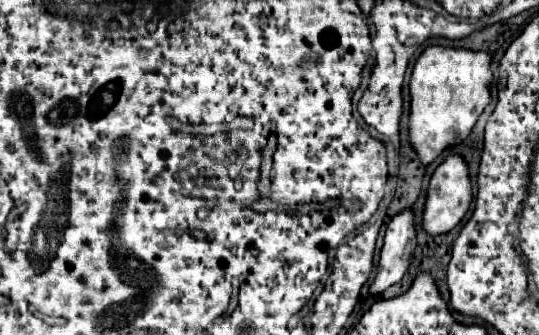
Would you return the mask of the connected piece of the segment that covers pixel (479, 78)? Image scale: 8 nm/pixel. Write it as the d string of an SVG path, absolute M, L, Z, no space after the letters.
M428 46L416 60L410 78L410 142L422 164L430 164L442 150L468 138L472 126L490 102L492 56L468 48Z

